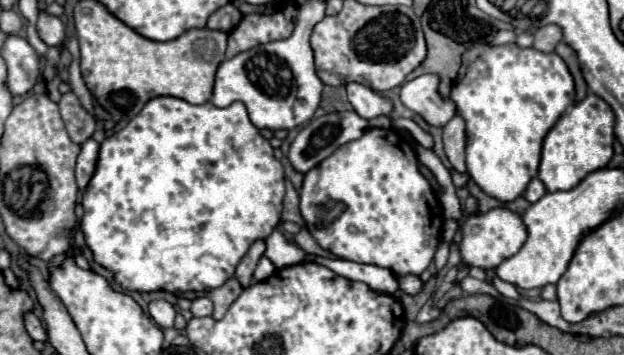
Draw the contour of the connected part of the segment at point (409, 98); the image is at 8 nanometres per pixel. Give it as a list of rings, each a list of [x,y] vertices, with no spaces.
[[[424,74],[410,82],[402,84],[400,100],[406,108],[420,114],[430,126],[444,128],[448,120],[456,114],[456,104],[450,98],[442,98],[438,94],[440,76]]]

